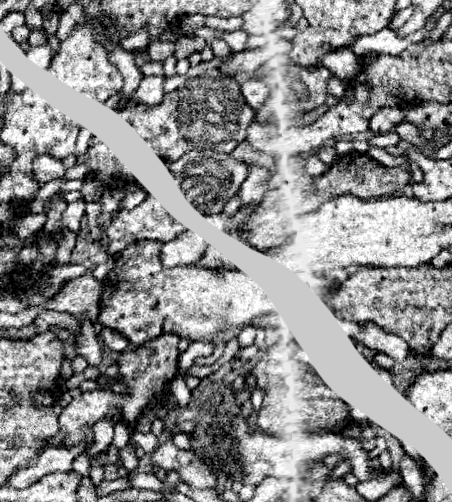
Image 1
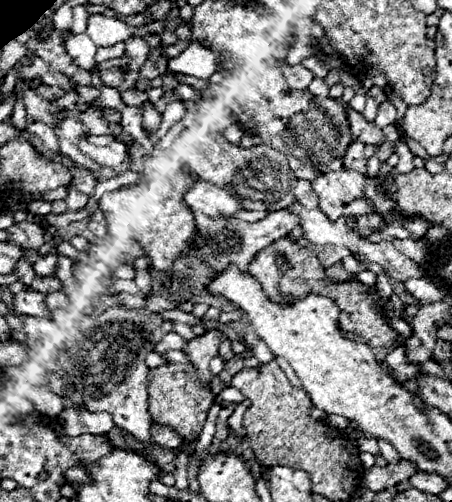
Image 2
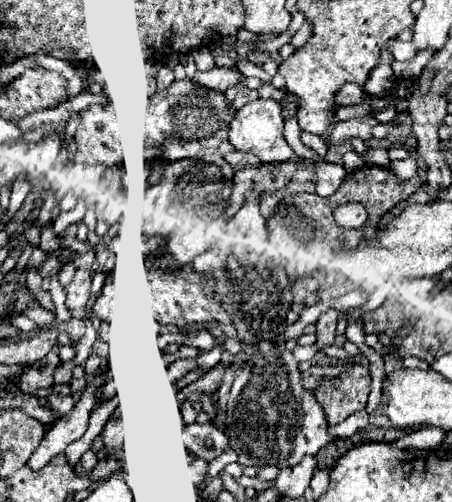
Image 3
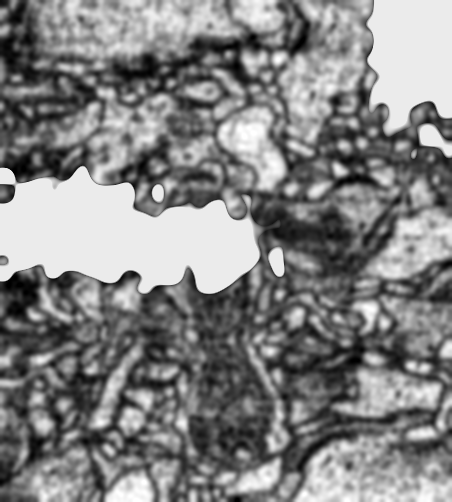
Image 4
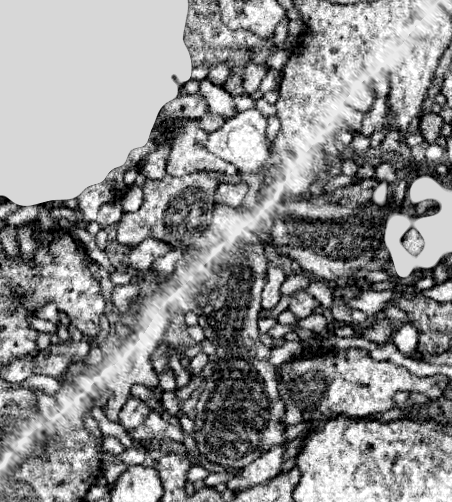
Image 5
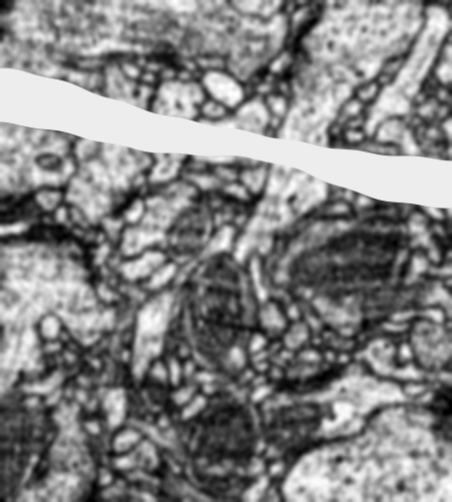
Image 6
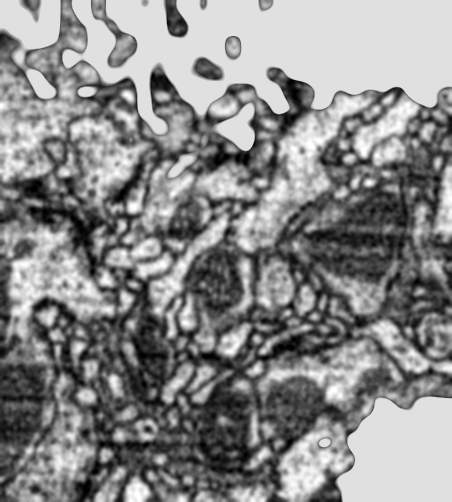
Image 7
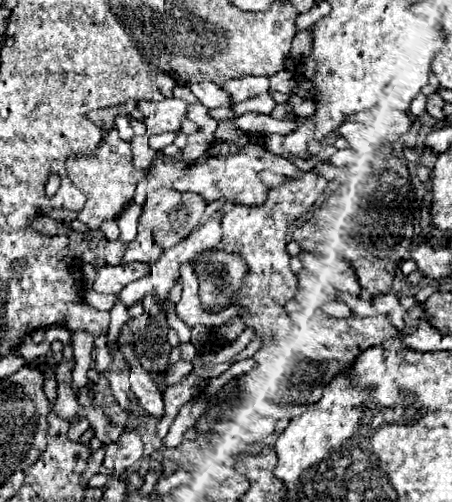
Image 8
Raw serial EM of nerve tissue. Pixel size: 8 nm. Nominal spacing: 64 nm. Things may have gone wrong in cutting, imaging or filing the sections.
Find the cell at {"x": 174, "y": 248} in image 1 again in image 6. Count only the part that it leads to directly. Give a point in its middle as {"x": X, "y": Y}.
{"x": 136, "y": 270}

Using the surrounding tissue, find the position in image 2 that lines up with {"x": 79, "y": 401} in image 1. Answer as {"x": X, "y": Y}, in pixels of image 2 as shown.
{"x": 28, "y": 232}

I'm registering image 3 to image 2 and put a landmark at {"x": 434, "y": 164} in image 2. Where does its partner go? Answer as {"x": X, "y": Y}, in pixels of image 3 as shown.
{"x": 297, "y": 38}

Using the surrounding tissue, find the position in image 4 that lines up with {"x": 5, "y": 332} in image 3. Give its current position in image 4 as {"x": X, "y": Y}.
{"x": 21, "y": 326}

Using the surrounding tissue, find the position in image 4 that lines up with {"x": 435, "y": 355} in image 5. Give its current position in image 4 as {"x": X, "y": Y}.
{"x": 430, "y": 360}

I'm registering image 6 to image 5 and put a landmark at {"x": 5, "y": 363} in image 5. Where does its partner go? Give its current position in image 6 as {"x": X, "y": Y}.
{"x": 7, "y": 377}

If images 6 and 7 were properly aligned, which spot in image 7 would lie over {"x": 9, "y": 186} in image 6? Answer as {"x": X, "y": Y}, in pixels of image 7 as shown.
{"x": 11, "y": 170}

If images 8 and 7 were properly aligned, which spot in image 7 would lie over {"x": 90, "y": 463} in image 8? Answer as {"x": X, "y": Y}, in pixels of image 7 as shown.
{"x": 95, "y": 440}

